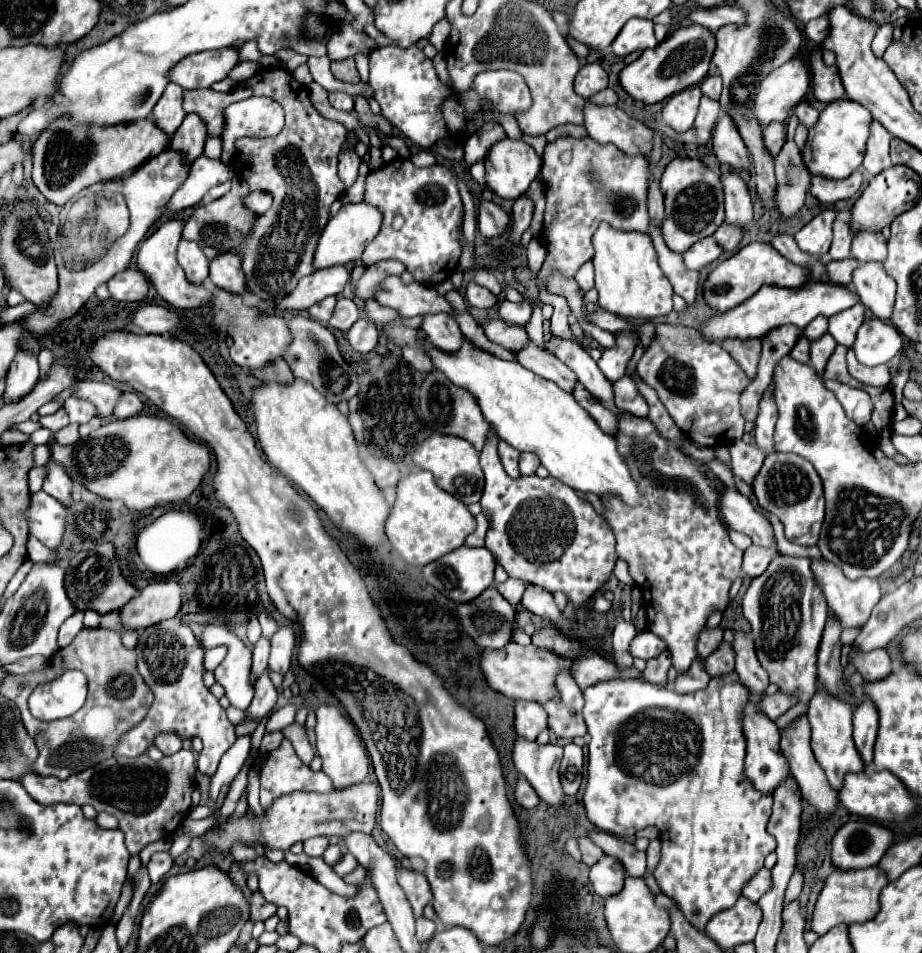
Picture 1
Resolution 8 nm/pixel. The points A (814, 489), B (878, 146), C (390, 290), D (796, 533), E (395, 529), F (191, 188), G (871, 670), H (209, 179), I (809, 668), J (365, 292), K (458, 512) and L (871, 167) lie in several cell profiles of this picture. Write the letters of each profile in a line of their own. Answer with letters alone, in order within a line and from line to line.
A D
B L
C
E K
F H
G
I
J

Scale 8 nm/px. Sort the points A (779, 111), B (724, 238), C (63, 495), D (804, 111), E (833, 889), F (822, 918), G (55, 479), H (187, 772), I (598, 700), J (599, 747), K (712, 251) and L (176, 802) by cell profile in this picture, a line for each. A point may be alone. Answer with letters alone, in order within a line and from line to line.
A
B
C G
D
E F
H L
I J
K

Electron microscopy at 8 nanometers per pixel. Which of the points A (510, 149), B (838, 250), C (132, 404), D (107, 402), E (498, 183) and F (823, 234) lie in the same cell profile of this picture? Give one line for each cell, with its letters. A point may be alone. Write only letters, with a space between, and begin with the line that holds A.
A E
B
C
D
F

